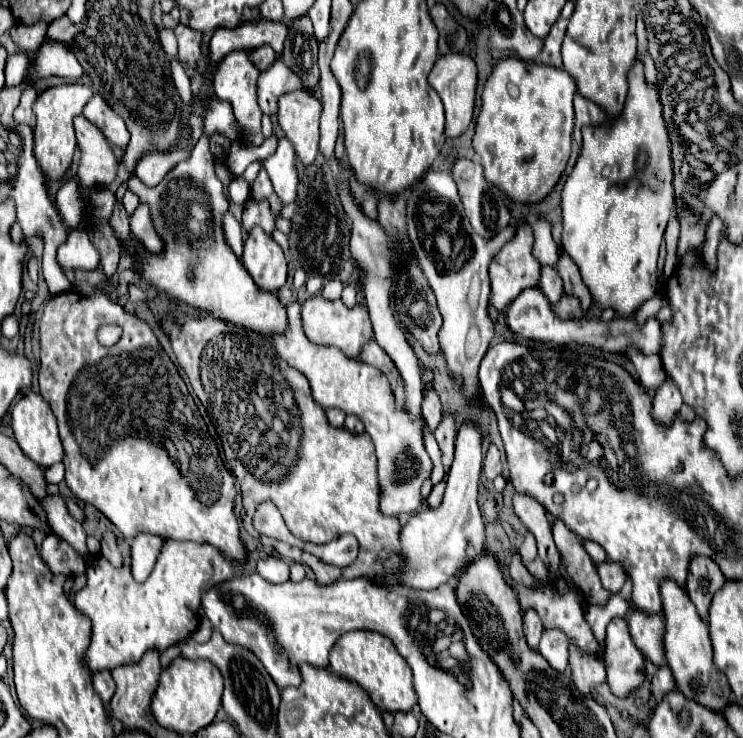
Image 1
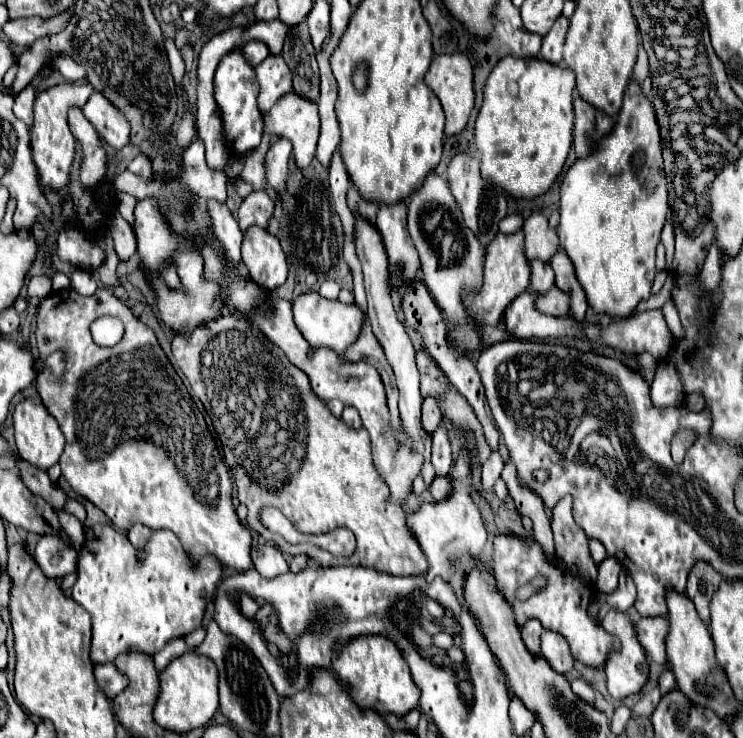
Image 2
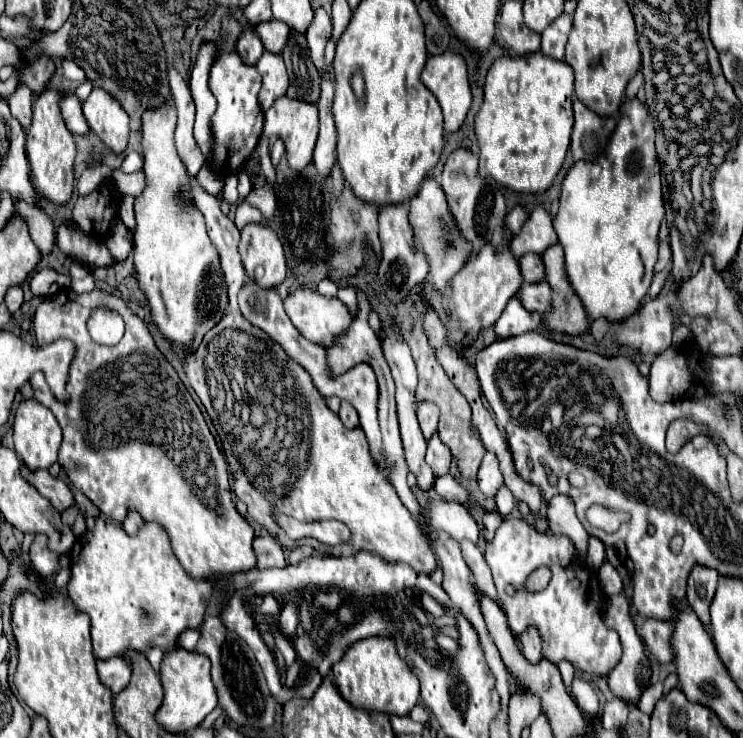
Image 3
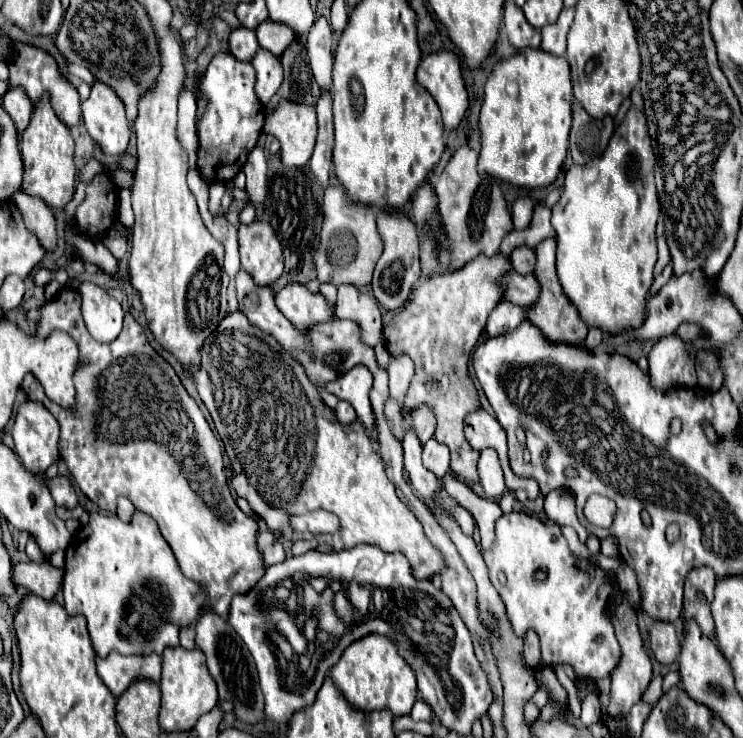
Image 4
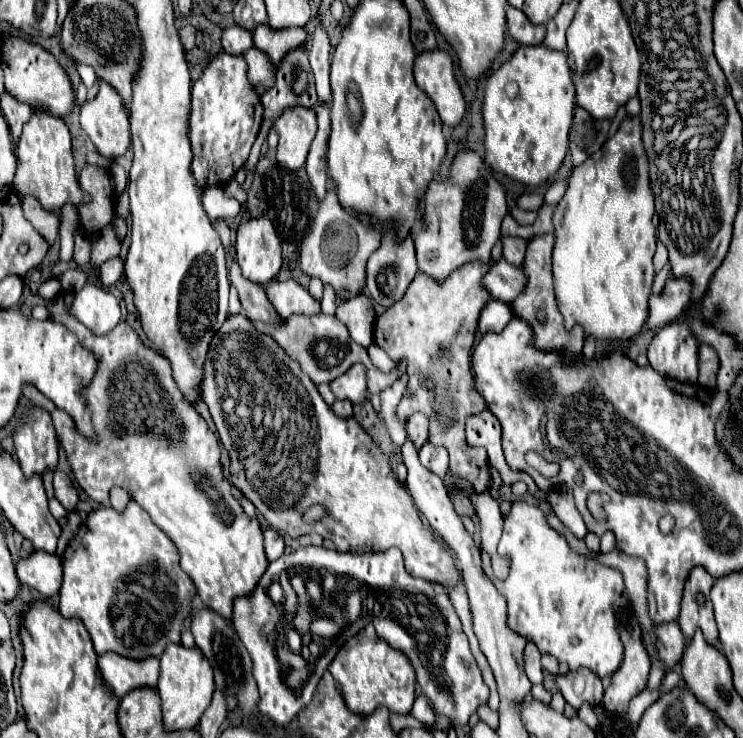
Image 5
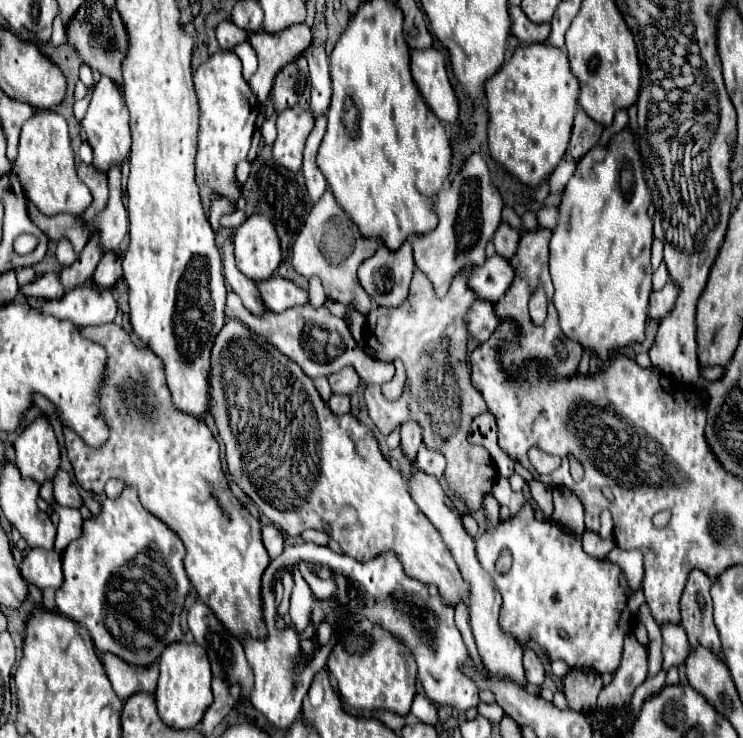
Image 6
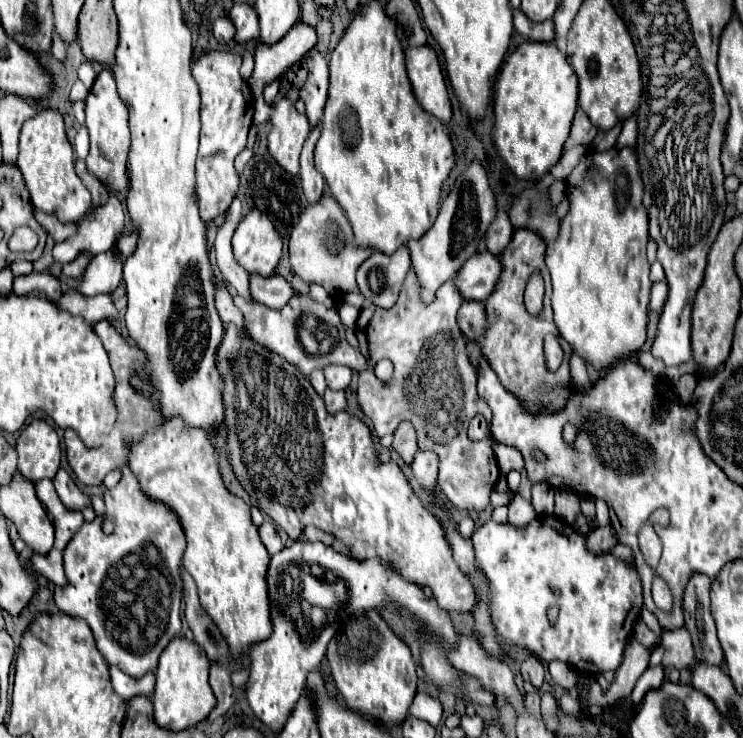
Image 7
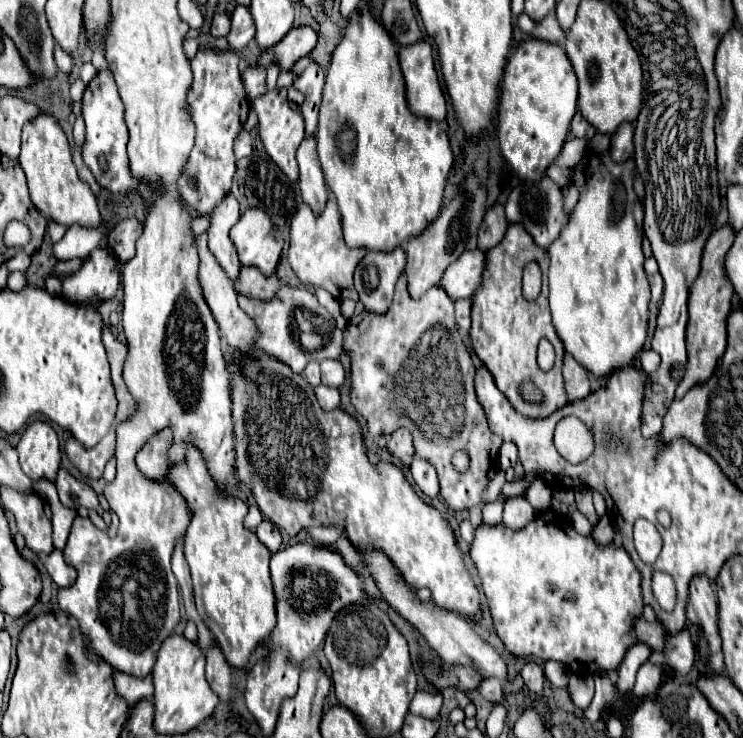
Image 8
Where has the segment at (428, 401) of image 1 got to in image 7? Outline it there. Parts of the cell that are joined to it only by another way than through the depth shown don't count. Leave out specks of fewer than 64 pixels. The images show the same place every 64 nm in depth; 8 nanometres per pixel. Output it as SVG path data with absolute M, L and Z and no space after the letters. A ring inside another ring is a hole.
M400 424L394 432L394 440L392 440L392 448L402 456L402 460L406 464L412 464L412 458L414 454L418 452L418 446L416 446L416 434L414 434L414 428L412 424Z

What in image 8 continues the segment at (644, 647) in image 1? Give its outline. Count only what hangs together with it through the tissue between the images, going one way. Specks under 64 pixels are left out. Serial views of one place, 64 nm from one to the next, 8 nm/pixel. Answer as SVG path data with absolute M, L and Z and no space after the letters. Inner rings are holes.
M688 630L668 636L668 648L664 650L668 664L682 676L686 676L694 664L694 644Z

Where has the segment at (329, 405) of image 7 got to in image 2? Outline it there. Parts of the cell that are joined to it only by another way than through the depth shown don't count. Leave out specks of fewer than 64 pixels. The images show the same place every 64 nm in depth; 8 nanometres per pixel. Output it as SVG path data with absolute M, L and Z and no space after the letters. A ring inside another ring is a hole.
M346 406L346 408L344 408L344 412L342 412L342 420L344 420L350 428L362 428L360 414L358 414L352 406Z

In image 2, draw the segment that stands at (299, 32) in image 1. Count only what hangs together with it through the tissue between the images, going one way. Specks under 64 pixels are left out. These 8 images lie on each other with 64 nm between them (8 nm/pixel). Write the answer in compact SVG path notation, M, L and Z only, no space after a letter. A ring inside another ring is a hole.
M306 22L298 24L296 28L290 28L284 42L282 58L286 60L292 72L292 80L294 80L292 92L316 102L320 94L320 78L318 78L316 52L312 48L312 42L308 40Z

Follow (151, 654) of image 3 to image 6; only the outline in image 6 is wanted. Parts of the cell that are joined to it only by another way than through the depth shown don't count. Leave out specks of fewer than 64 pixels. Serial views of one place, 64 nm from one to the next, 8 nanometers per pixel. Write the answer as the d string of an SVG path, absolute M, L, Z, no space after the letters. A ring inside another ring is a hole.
M108 654L102 656L102 664L114 686L114 692L122 700L126 700L138 692L152 694L156 690L156 680L158 680L156 664L152 664L150 668L136 668L136 666L124 664L124 660L120 660L116 656L108 656Z

